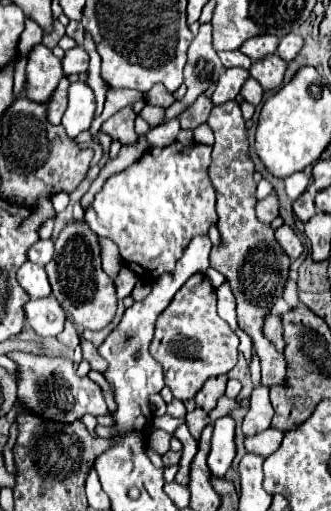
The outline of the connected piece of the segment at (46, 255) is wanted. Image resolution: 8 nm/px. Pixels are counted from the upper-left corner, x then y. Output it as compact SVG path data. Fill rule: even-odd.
M39 240L29 248L29 260L33 264L45 266L53 258L53 240Z

